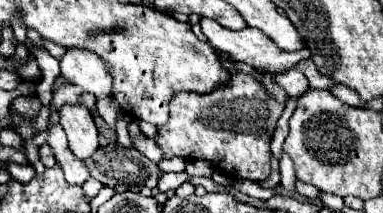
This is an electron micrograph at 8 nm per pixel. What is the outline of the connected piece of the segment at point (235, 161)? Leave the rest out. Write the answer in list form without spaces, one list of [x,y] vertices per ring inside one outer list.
[[[256,71],[256,75],[232,73],[230,81],[218,85],[210,93],[174,95],[170,101],[170,121],[158,127],[156,135],[156,143],[162,149],[164,157],[204,159],[232,179],[250,179],[250,181],[266,179],[270,175],[270,139],[276,131],[276,123],[284,111],[284,105],[266,91],[262,81],[258,79],[260,75],[264,75],[264,71]]]

